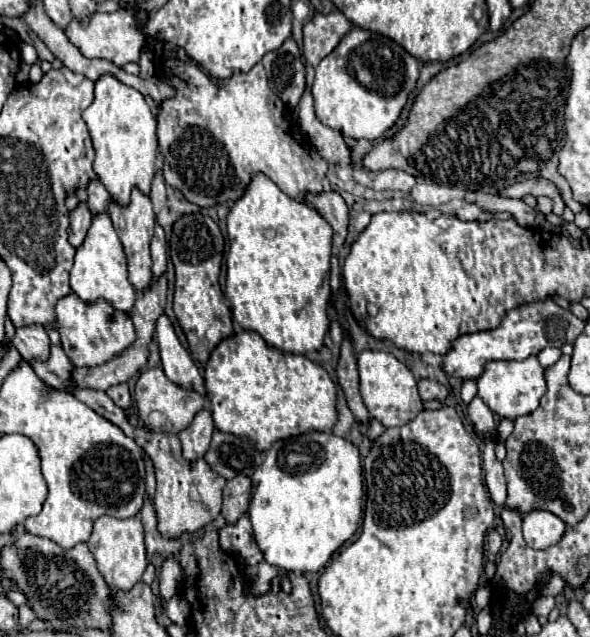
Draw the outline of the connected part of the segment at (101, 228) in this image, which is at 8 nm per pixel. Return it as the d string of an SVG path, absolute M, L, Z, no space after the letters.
M105 211L97 213L93 217L93 223L87 231L83 245L77 247L77 251L75 251L75 261L73 261L73 269L71 269L71 289L83 301L97 301L99 297L103 297L109 303L113 303L115 309L121 309L127 313L131 313L131 309L133 309L137 293L127 279L127 261L125 261L123 245Z

